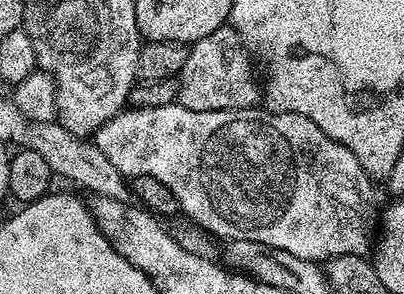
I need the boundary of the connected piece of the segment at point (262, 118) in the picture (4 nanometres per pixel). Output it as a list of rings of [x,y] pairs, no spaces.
[[[175,101],[160,109],[140,109],[139,107],[123,109],[116,117],[112,117],[104,126],[94,132],[92,142],[98,146],[100,153],[104,153],[104,157],[108,157],[108,161],[112,161],[112,165],[116,165],[120,174],[127,177],[135,175],[156,177],[156,181],[168,185],[168,189],[172,189],[172,197],[176,197],[179,212],[183,216],[186,214],[192,222],[199,223],[199,225],[194,225],[211,236],[213,236],[212,234],[223,235],[223,240],[226,241],[232,239],[254,241],[265,247],[282,249],[284,253],[292,253],[292,257],[304,257],[315,261],[325,261],[345,255],[365,256],[369,247],[371,250],[370,218],[374,215],[374,191],[370,188],[371,176],[366,174],[360,161],[356,161],[356,157],[347,147],[332,141],[332,137],[324,134],[320,125],[316,125],[316,121],[308,121],[308,117],[303,115],[259,109],[258,107],[245,107],[233,111],[193,111]]]

